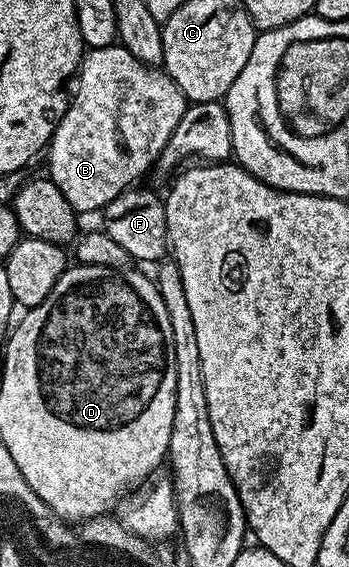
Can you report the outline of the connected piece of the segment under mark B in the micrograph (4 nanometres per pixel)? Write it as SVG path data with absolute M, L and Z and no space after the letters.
M117 43L109 44L103 48L91 48L83 55L81 65L76 73L76 81L74 92L69 97L66 105L66 113L60 118L60 122L56 126L56 130L52 134L50 143L45 149L44 157L46 156L46 168L48 178L60 190L60 194L64 194L64 198L68 198L68 202L74 208L75 213L83 214L82 212L101 213L108 202L112 202L112 198L116 198L120 193L127 191L131 186L137 185L138 180L151 167L157 165L158 156L164 150L164 146L168 146L168 142L172 138L172 134L176 130L176 126L180 126L180 118L184 118L188 101L186 96L180 90L180 86L176 86L176 82L172 82L172 78L165 70L158 66L151 66L140 62L136 58L132 58L132 54L128 54L128 50L119 46Z

